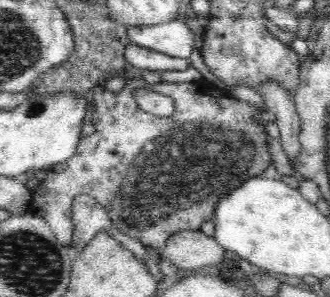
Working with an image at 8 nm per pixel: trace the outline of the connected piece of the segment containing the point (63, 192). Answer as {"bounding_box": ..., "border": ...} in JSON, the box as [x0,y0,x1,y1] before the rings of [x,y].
{"bounding_box":[28,80,272,250],"border":[[[134,80],[127,82],[118,93],[111,92],[106,88],[94,89],[91,100],[94,101],[95,111],[94,114],[91,114],[91,122],[95,126],[95,131],[89,135],[82,135],[82,138],[79,138],[74,156],[68,158],[66,162],[54,164],[49,170],[47,178],[40,182],[37,188],[32,191],[32,199],[29,204],[28,212],[44,219],[52,229],[52,232],[56,235],[58,242],[66,247],[72,242],[70,206],[72,206],[74,198],[80,194],[87,194],[94,198],[94,200],[97,200],[100,203],[100,206],[103,206],[105,211],[109,214],[111,223],[120,230],[120,232],[124,232],[124,234],[127,234],[130,238],[138,240],[138,242],[141,242],[145,247],[150,246],[150,248],[161,250],[165,245],[165,242],[170,238],[170,235],[176,234],[176,232],[180,232],[180,230],[184,229],[200,229],[200,225],[203,221],[208,219],[213,220],[217,202],[228,196],[242,183],[245,183],[253,176],[267,174],[267,168],[272,162],[268,149],[269,138],[268,134],[264,132],[264,126],[254,124],[254,116],[256,116],[258,112],[254,112],[252,106],[244,104],[244,101],[240,101],[239,99],[232,100],[232,97],[230,97],[230,100],[214,100],[214,96],[220,98],[220,92],[222,92],[222,90],[213,84],[210,88],[206,86],[206,88],[202,90],[202,88],[198,86],[198,80],[194,80],[194,82],[159,82],[152,85],[151,90],[172,98],[175,110],[170,116],[156,116],[140,110],[138,102],[136,102],[134,98],[134,90]]]}

